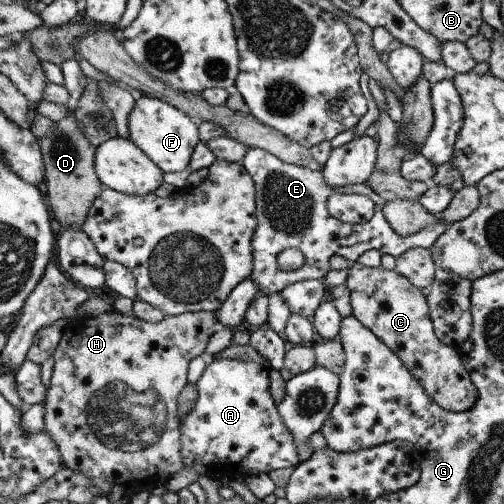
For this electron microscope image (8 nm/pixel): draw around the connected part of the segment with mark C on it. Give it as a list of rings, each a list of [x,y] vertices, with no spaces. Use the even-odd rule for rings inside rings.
[[[356,261],[349,268],[345,285],[350,291],[352,315],[399,356],[440,408],[452,412],[472,408],[476,402],[476,388],[471,376],[464,368],[459,351],[442,344],[436,336],[426,297],[411,280],[395,270],[367,267]]]

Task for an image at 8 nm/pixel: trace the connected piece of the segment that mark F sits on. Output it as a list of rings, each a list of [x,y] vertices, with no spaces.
[[[142,95],[136,97],[128,115],[130,139],[163,172],[181,172],[185,175],[190,157],[199,139],[199,127],[184,111],[163,100]]]

